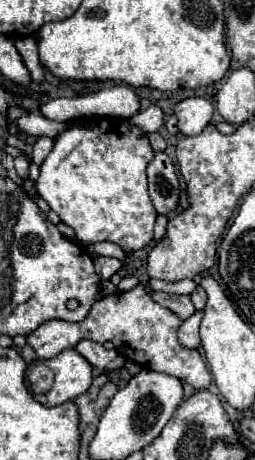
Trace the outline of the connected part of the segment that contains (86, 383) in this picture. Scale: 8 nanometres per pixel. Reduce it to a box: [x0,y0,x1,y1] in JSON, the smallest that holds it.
[35,348,93,406]

